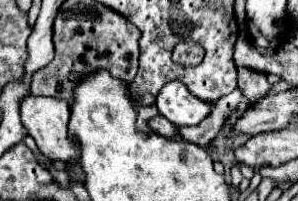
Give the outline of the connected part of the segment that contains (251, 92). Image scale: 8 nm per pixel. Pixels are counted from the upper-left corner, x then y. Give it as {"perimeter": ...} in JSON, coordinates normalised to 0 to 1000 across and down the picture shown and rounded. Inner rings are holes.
{"perimeter":[[[802,333],[795,383],[802,383],[802,433],[809,433],[829,512],[869,502],[909,443],[909,423],[889,393],[889,363],[876,363],[876,353],[856,353],[836,333]]]}

